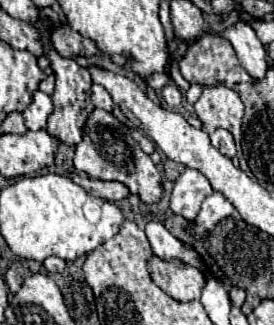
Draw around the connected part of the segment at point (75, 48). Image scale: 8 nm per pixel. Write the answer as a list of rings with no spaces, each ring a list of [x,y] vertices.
[[[58,26],[52,30],[50,34],[52,38],[52,44],[54,48],[66,56],[66,58],[72,58],[72,56],[94,56],[94,54],[100,54],[98,46],[88,40],[88,38],[82,38],[78,32],[74,32],[70,26]]]

